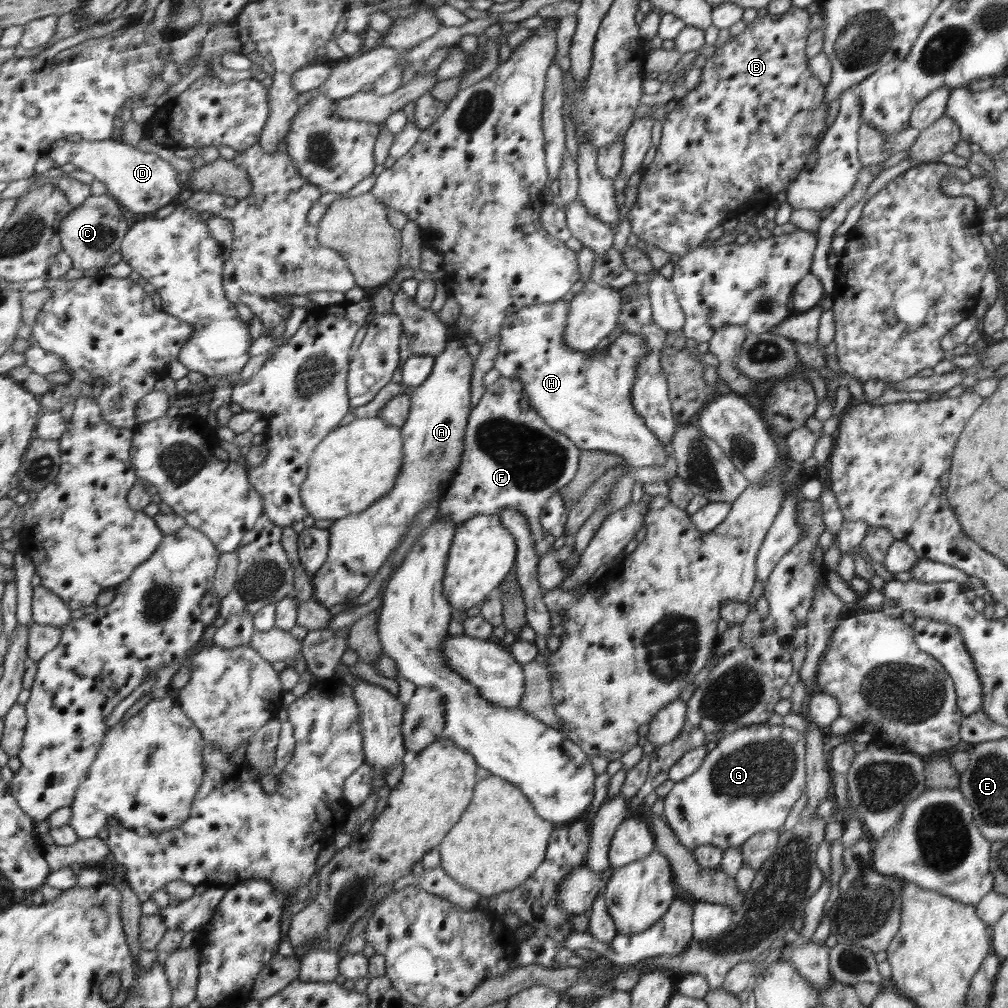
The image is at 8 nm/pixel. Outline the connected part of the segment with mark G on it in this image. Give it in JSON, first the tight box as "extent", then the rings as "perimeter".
{"extent":[664,723,807,851],"perimeter":[[[754,723],[740,727],[728,737],[722,738],[716,747],[708,752],[700,768],[683,781],[675,782],[673,788],[664,797],[664,816],[668,826],[675,831],[680,843],[694,851],[700,845],[714,845],[725,851],[739,848],[750,837],[765,830],[780,830],[784,826],[790,808],[800,798],[806,786],[804,754],[807,754],[807,740],[794,728],[788,726],[770,726]]]}

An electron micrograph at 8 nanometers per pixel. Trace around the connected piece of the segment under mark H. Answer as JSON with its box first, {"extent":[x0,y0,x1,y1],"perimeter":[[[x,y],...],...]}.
{"extent":[494,299,668,469],"perimeter":[[[562,299],[554,302],[528,305],[504,318],[500,326],[498,356],[494,368],[501,376],[520,379],[524,383],[524,395],[530,399],[532,409],[538,411],[544,422],[552,429],[568,435],[580,449],[605,451],[620,456],[625,464],[639,469],[646,466],[662,466],[668,459],[664,445],[656,433],[644,426],[644,421],[632,403],[632,388],[635,388],[636,363],[646,355],[646,344],[642,334],[624,332],[608,348],[597,347],[588,352],[576,352],[564,344],[564,329],[568,324],[568,305]]]}

